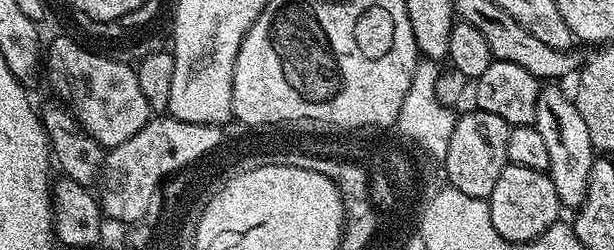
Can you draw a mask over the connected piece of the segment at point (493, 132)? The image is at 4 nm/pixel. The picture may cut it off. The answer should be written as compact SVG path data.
M470 109L470 114L461 114L455 128L451 132L451 144L447 144L447 152L443 156L445 174L448 185L454 186L472 198L489 199L495 188L495 180L507 165L507 136L510 126L503 116L495 116L491 112Z

